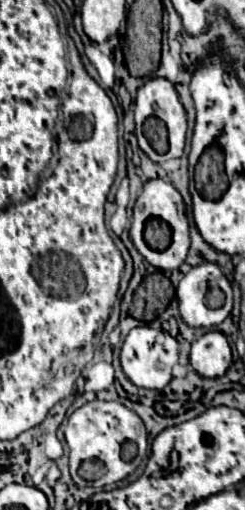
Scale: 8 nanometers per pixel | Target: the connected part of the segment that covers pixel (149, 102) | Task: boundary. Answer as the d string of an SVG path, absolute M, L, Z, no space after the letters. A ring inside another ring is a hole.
M149 79L139 91L137 91L137 99L135 99L135 129L137 129L137 139L139 139L139 147L145 151L145 155L153 161L153 163L165 163L171 159L179 159L183 155L185 149L185 135L187 135L187 113L179 101L179 95L175 91L175 87L167 81L167 79ZM147 117L159 117L169 131L169 151L165 155L159 155L151 149L151 145L147 143L147 139L141 133L141 125Z

